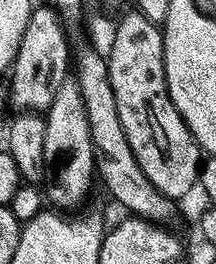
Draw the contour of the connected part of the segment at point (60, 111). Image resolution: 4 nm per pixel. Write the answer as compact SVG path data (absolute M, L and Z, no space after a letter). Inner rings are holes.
M67 77L56 91L52 105L44 112L46 128L40 140L45 166L50 166L54 184L48 187L48 199L58 209L78 209L90 195L90 186L96 183L96 152L88 125L84 93L77 78ZM74 207L74 208L66 208Z

